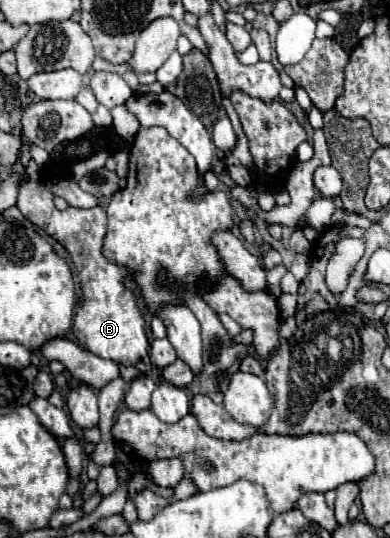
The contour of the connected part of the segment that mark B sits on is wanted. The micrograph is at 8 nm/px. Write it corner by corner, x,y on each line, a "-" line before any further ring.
29,179
19,187
17,209
37,227
41,227
49,237
57,239
71,255
77,275
81,279
83,305
75,311
73,333
87,351
111,359
119,365
135,365
149,353
149,343
145,337
145,321
137,307
135,295
123,285
125,277
129,277
127,267
119,267
107,261
101,253
103,237
107,231
107,215
101,207
93,209
75,209
67,207
59,211
53,205
53,193
39,181

